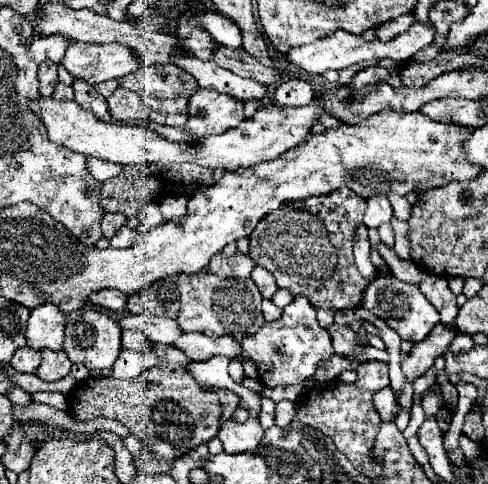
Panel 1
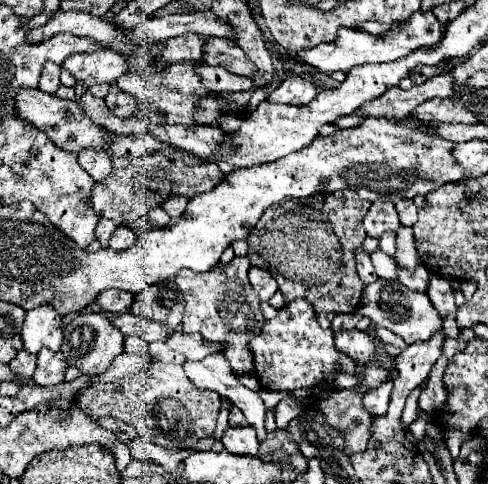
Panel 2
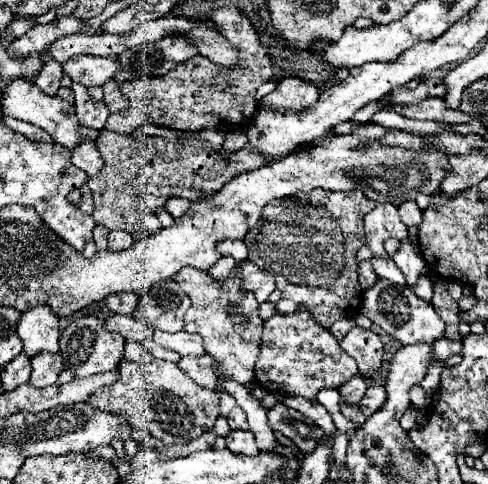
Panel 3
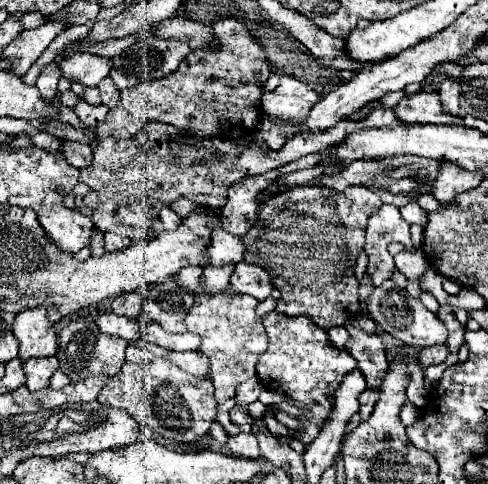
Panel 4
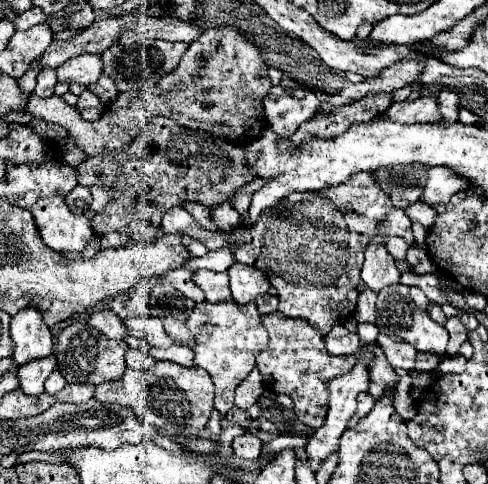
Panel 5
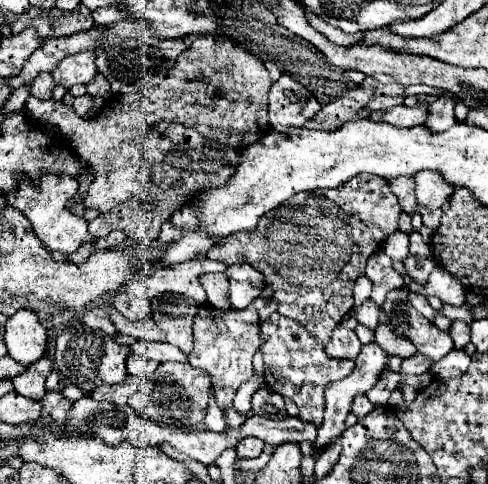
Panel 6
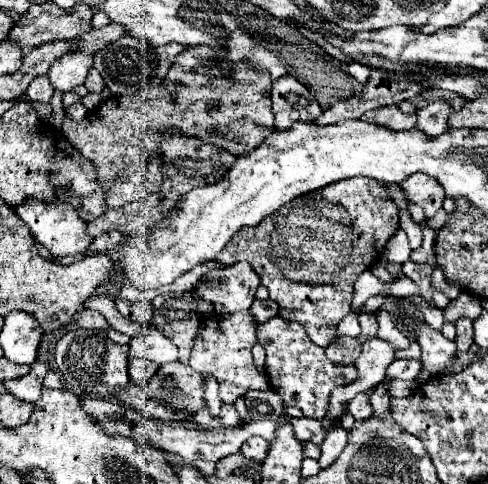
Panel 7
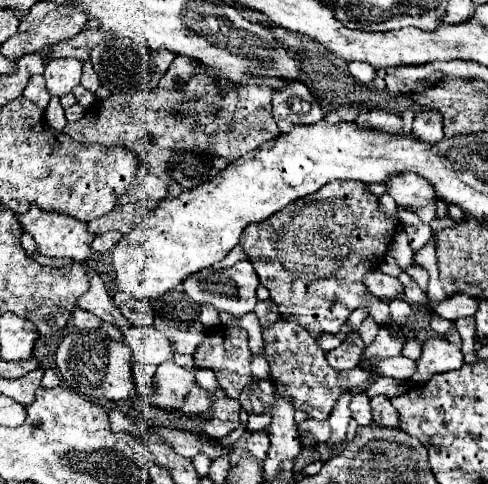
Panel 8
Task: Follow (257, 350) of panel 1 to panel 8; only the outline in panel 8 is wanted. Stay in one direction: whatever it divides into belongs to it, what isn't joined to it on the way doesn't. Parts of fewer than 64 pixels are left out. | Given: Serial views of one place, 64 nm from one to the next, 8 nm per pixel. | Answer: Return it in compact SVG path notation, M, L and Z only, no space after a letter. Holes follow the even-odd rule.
M278 320L272 328L262 330L262 334L264 334L264 352L272 366L270 378L276 386L276 390L292 396L294 408L304 412L308 418L326 420L342 392L374 382L372 372L364 370L364 368L354 368L348 372L334 370L326 362L324 350L316 344L312 334L304 332L304 328L300 328L296 322Z

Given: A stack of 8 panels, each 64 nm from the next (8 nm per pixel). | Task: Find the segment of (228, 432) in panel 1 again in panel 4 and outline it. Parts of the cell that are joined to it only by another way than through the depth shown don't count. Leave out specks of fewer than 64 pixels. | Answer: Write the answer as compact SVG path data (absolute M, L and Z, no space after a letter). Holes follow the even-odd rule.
M240 432L236 436L230 436L228 438L228 448L238 458L250 458L250 460L260 458L260 446L256 444L256 436L254 434Z

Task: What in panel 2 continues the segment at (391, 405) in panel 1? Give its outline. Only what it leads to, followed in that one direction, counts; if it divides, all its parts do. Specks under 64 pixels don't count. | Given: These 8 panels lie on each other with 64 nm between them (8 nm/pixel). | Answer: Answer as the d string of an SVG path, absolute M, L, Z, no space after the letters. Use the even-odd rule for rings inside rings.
M384 382L380 384L380 388L374 388L372 392L366 392L364 396L364 408L368 408L368 412L372 412L372 416L384 414L390 402L390 390L392 390L392 382Z

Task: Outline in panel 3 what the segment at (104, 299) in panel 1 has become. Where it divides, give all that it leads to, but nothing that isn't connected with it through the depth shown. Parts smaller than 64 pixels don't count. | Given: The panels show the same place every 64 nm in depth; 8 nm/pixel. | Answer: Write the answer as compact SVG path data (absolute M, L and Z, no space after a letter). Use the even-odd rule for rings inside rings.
M110 294L106 298L106 306L114 314L128 314L128 316L132 316L136 312L138 302L140 302L138 294Z

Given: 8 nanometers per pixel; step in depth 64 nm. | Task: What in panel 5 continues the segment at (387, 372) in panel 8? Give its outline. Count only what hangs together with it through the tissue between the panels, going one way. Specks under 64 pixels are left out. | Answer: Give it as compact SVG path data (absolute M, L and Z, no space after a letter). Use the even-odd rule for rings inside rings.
M418 352L418 354L416 354L416 360L414 360L414 368L416 368L416 372L432 372L432 370L436 370L436 364L438 364L440 360L442 360L442 358L436 356L436 354Z

